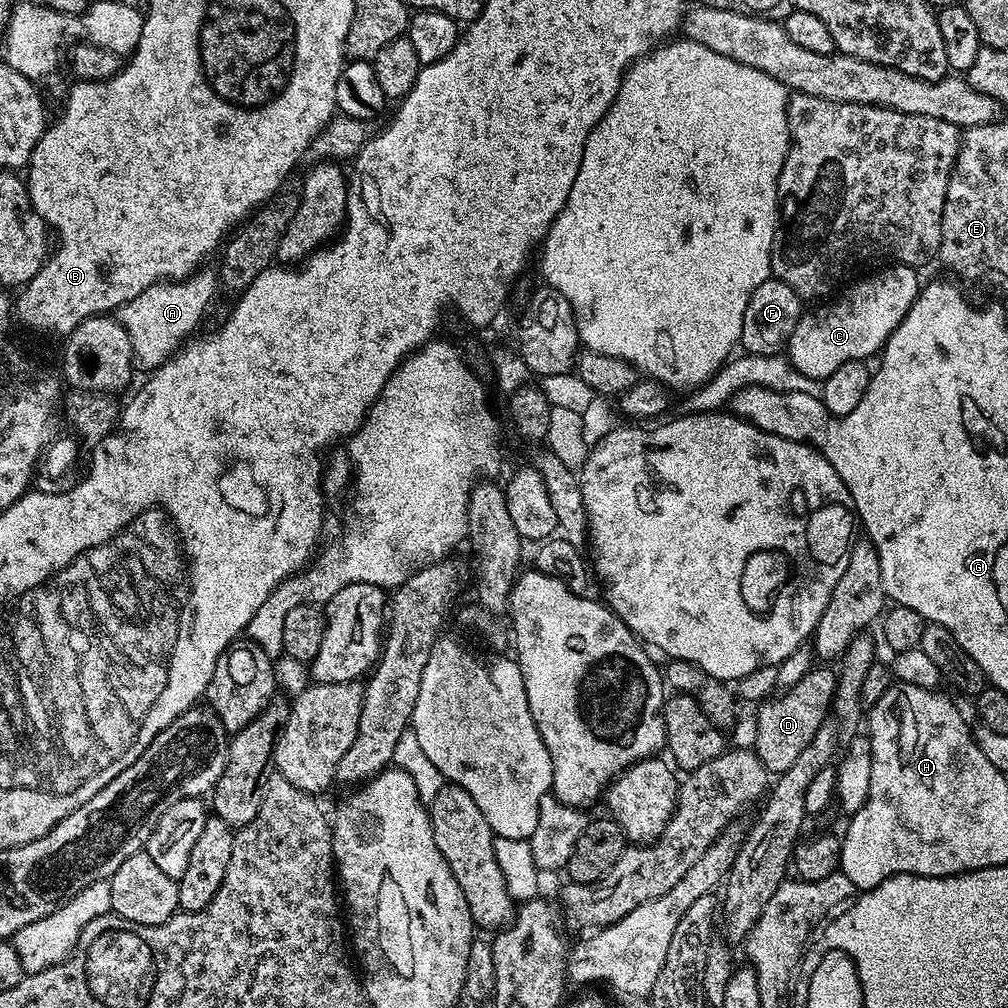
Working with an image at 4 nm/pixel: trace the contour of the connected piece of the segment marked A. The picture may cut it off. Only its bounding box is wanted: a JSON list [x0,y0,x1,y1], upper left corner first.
[118,266,217,370]

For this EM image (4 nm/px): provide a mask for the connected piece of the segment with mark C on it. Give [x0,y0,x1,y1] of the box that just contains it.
[786,262,922,382]

